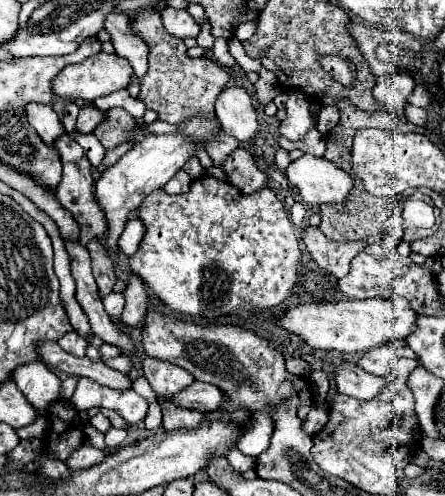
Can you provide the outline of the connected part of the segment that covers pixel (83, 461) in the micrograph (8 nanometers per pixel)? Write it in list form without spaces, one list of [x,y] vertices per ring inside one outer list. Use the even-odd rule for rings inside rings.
[[[85,443],[75,453],[71,453],[71,457],[67,459],[67,465],[71,469],[87,469],[87,467],[93,467],[93,465],[101,463],[101,459],[105,459],[105,453],[91,447],[89,443]]]

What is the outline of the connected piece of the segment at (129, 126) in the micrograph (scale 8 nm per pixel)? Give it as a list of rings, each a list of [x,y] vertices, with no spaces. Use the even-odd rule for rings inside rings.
[[[113,107],[113,109],[107,111],[107,121],[99,123],[97,129],[93,131],[93,135],[107,149],[101,165],[97,167],[99,173],[105,171],[107,167],[111,167],[121,155],[125,155],[135,145],[133,141],[129,141],[129,139],[133,139],[131,135],[133,135],[135,129],[137,129],[137,123],[125,109]],[[123,141],[127,141],[127,143],[123,143]],[[119,143],[123,143],[123,145],[119,145]]]

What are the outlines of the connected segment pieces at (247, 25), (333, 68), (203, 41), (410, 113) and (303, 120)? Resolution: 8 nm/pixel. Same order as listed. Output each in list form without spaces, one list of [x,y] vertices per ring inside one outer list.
[[[257,20],[245,21],[244,23],[239,23],[239,25],[237,25],[235,37],[237,37],[239,41],[245,41],[245,39],[249,39],[251,35],[254,35],[256,30]]]
[[[325,57],[321,59],[321,65],[339,81],[345,83],[349,87],[349,83],[353,83],[353,65],[349,63],[349,59],[341,59],[341,57]]]
[[[205,23],[203,29],[201,29],[201,33],[197,35],[197,45],[203,47],[203,49],[207,49],[207,51],[213,49],[213,35],[209,31],[209,23]]]
[[[407,105],[405,107],[405,117],[407,117],[407,121],[423,127],[425,125],[425,119],[427,119],[427,113],[425,113],[425,109],[419,109],[415,105]]]
[[[289,91],[287,101],[287,119],[281,121],[279,131],[291,141],[299,141],[311,127],[313,117],[309,115],[309,99],[301,91]]]

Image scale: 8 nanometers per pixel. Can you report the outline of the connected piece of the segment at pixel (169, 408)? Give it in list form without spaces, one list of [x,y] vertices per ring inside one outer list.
[[[163,403],[163,427],[167,431],[175,429],[193,429],[201,423],[203,415],[193,409],[173,407],[173,403]]]

